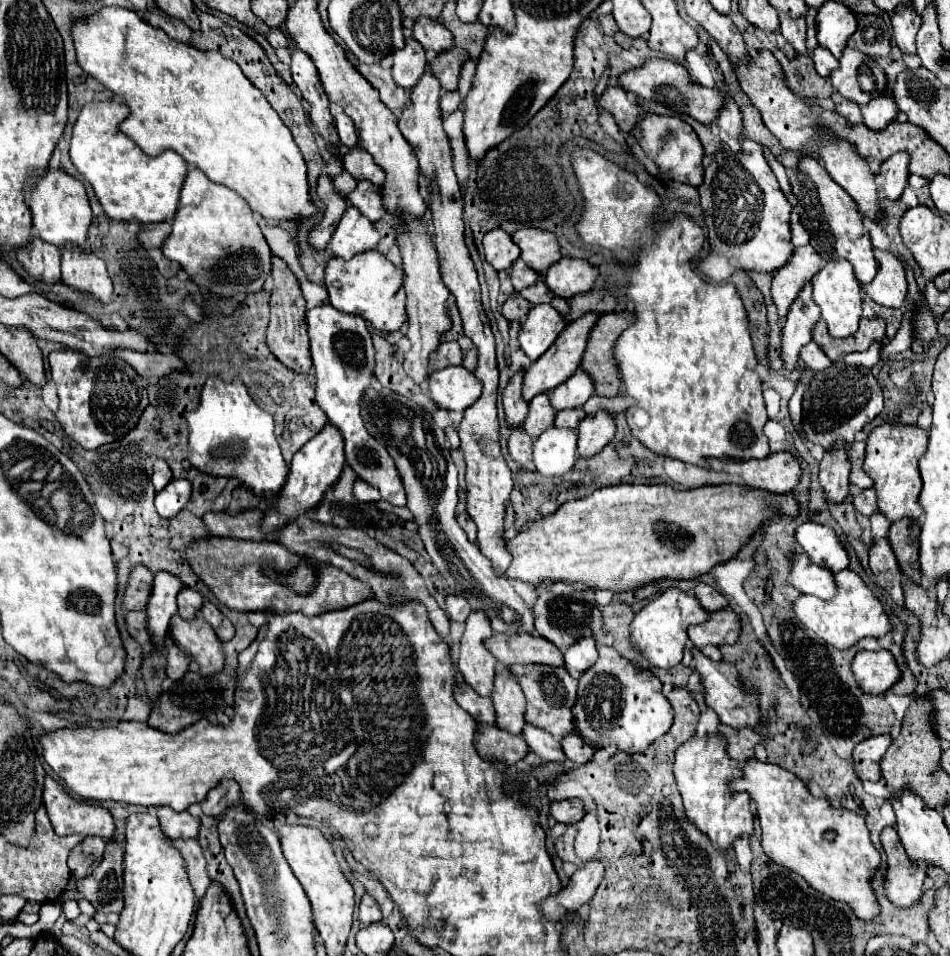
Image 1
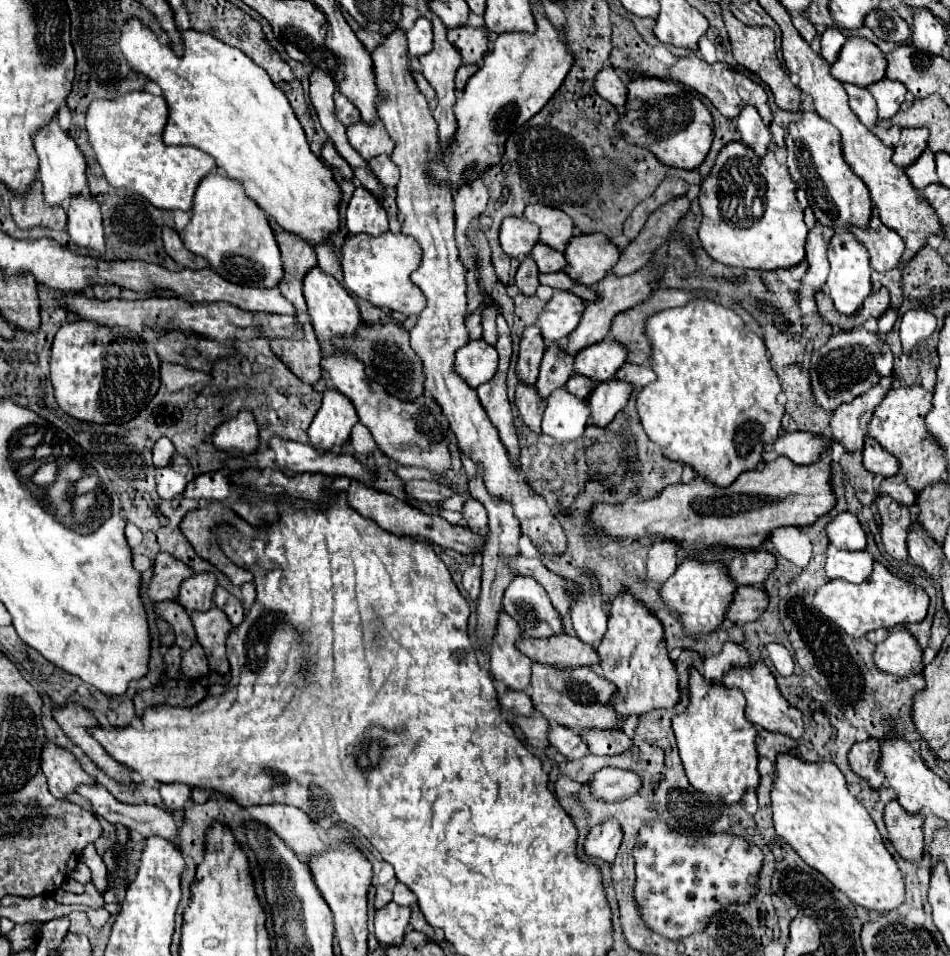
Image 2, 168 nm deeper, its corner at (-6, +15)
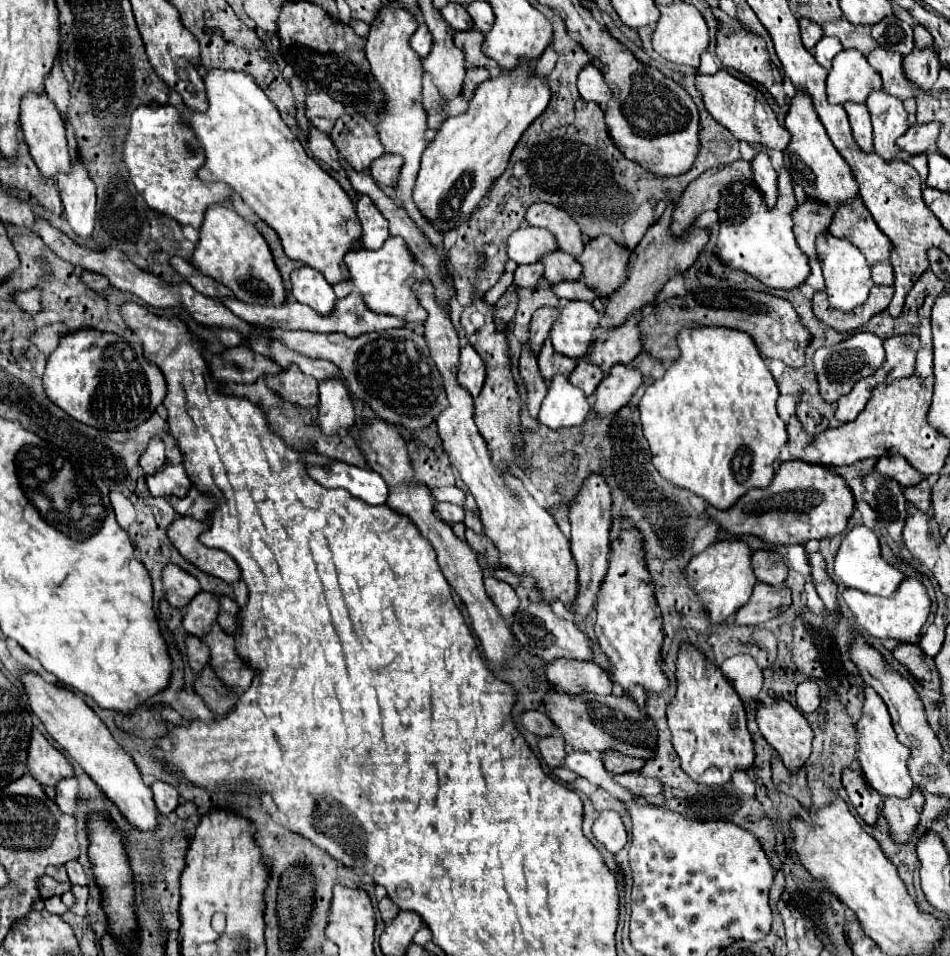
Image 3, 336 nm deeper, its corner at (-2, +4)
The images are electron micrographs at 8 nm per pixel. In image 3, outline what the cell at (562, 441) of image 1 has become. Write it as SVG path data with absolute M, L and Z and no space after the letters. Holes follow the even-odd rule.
M555 375L549 383L549 391L541 403L537 419L551 429L561 429L583 423L589 411L591 407L585 393L571 385L567 375Z

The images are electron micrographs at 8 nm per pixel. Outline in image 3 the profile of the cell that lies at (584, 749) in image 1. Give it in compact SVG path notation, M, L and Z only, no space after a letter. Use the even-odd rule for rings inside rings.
M607 751L601 755L605 767L609 773L629 773L629 771L639 771L645 761L643 759L635 759L635 757L629 757L629 755L623 755L619 751Z

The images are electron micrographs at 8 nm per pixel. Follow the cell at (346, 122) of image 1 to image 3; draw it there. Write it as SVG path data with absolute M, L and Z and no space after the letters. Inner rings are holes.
M311 93L305 97L307 119L325 133L331 131L331 127L335 125L335 119L339 119L339 115L343 115L343 113L345 113L345 107L337 101L333 101L325 93Z

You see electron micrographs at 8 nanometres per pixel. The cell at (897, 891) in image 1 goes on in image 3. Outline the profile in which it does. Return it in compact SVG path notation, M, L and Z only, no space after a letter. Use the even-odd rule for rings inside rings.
M915 787L907 799L885 797L883 803L885 803L883 815L891 825L891 837L895 841L909 841L909 837L913 835L913 831L919 823L919 815L921 815L921 807L923 807L921 789Z

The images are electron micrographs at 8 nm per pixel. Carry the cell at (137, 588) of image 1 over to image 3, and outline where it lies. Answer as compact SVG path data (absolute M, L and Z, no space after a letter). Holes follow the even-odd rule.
M171 563L163 569L163 589L167 601L179 609L185 607L201 591L199 581L193 575L187 575L187 571Z

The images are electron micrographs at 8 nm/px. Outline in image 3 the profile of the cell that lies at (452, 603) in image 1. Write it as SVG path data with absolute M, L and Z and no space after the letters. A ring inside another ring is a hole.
M487 577L485 579L485 591L487 591L489 599L493 601L493 605L499 609L499 613L505 619L509 619L509 617L513 617L517 613L519 597L517 597L515 589L509 583L499 581L499 579L495 581L493 577Z

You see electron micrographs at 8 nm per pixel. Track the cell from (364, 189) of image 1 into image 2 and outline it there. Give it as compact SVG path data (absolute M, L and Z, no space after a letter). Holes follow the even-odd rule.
M377 156L377 158L369 160L369 168L373 170L373 174L377 176L377 180L383 188L397 188L399 168L395 168L395 164L391 162L389 156Z

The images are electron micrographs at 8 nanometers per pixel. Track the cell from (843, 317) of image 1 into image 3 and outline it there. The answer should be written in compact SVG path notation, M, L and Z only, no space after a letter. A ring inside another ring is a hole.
M821 233L817 237L819 239L815 241L815 249L817 249L817 259L821 263L821 269L823 269L825 287L827 287L825 291L829 295L829 303L831 307L839 311L853 311L855 307L865 303L869 295L869 289L871 289L869 263L865 261L863 253L847 239L837 239L837 237L831 237L829 233Z

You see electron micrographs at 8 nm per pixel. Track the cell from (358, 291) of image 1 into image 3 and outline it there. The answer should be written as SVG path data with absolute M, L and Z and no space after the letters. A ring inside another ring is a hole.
M389 237L385 245L377 251L369 249L353 249L345 255L345 263L351 273L353 285L363 295L367 307L373 307L375 313L387 313L405 319L407 323L423 323L427 319L427 311L423 311L417 295L413 293L413 285L417 281L427 279L423 265L407 251L407 243L399 237Z

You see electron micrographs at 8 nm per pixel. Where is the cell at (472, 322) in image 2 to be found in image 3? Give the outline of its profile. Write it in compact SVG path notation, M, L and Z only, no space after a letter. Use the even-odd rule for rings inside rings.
M504 273L496 285L484 296L485 302L494 305L505 293L509 286L513 284L514 274Z

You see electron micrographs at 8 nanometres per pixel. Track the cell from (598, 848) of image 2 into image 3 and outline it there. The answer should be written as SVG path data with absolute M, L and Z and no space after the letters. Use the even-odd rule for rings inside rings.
M603 811L599 813L595 825L593 825L593 835L597 837L599 843L603 843L611 853L617 853L625 847L627 843L627 827L617 811Z

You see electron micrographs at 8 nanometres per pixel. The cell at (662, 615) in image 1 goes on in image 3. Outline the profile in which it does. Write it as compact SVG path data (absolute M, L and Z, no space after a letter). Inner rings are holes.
M725 539L725 541L717 541L713 545L709 545L703 553L693 557L691 563L687 565L685 577L689 579L691 587L701 597L713 625L727 621L751 597L753 587L757 583L753 567L751 567L751 555L753 553L745 541Z

